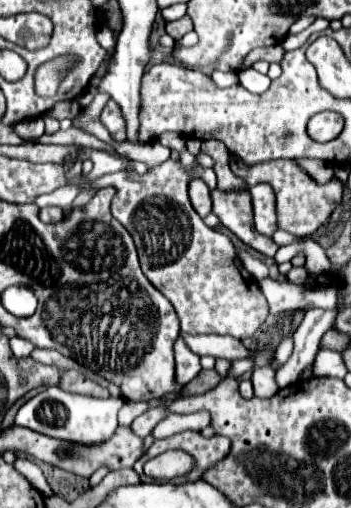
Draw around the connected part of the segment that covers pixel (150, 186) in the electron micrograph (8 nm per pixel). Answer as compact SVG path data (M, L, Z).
M167 159L161 167L147 171L147 175L135 175L133 171L117 171L109 173L97 179L85 179L81 175L67 179L67 185L79 185L81 191L89 189L103 189L103 187L115 187L117 195L111 203L113 217L123 223L123 227L131 233L135 239L137 251L139 251L139 263L147 279L153 283L155 289L159 289L175 307L175 313L181 321L183 333L217 333L217 335L233 335L235 339L249 339L259 325L267 319L269 307L259 291L255 279L241 267L235 247L231 239L203 223L203 219L195 213L191 201L189 201L189 183L193 179L193 173L183 167L181 163Z

